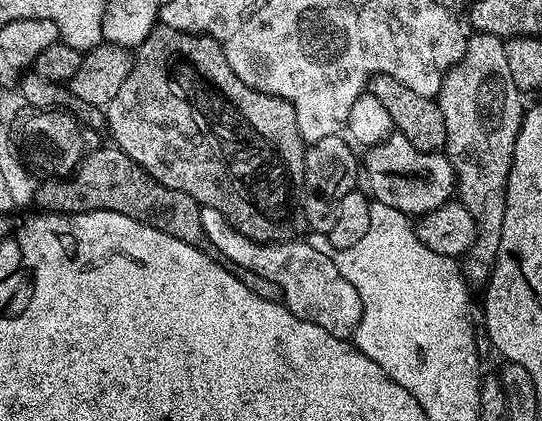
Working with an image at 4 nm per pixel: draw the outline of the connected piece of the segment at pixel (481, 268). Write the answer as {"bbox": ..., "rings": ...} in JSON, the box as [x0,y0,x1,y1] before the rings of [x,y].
{"bbox":[437,34,525,285],"rings":[[[472,34],[461,61],[443,77],[437,96],[445,117],[445,154],[455,170],[457,199],[465,205],[465,209],[469,209],[469,213],[473,213],[473,221],[479,227],[479,235],[461,263],[461,270],[471,285],[486,284],[491,270],[495,268],[505,221],[513,145],[517,141],[525,110],[524,96],[509,73],[504,44],[504,40],[495,35]]]}

